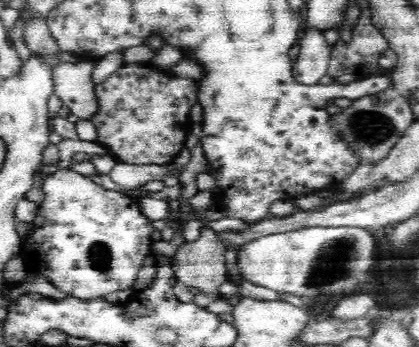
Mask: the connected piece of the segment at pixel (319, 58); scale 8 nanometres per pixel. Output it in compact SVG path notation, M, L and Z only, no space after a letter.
M306 30L299 46L299 55L293 64L294 78L300 85L318 85L328 75L331 48L322 34L310 30Z

